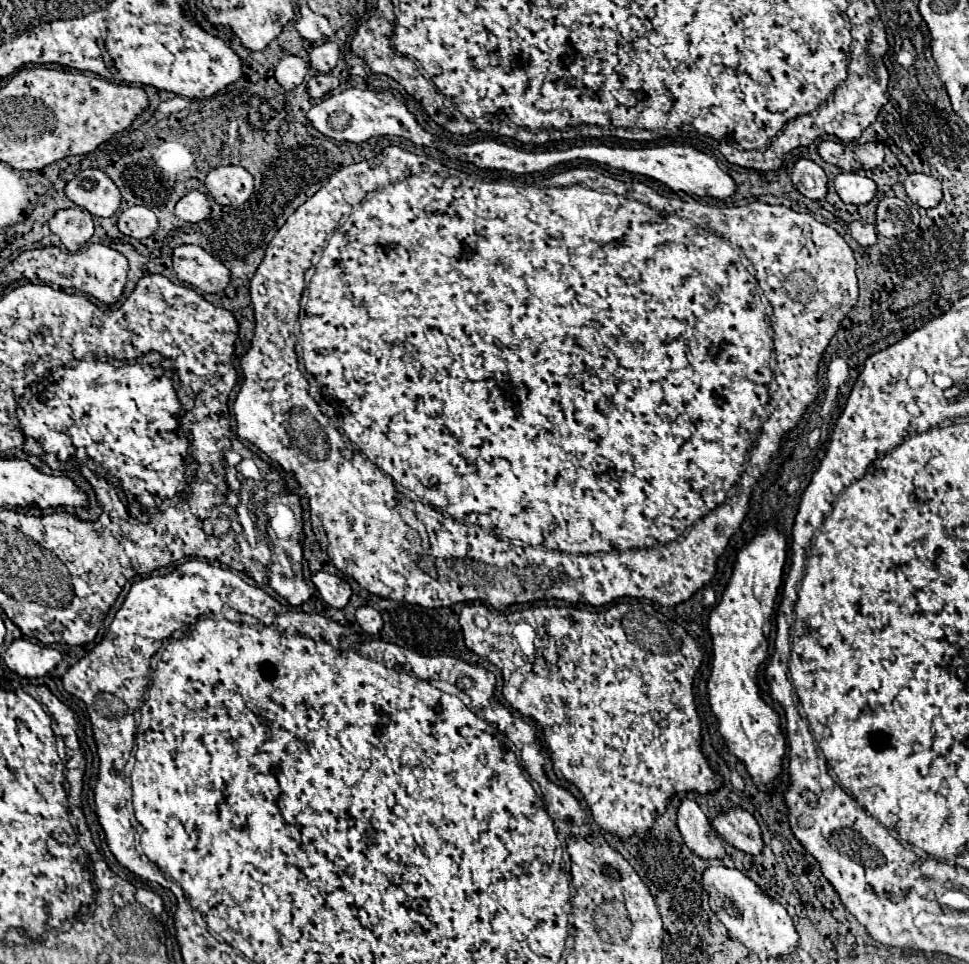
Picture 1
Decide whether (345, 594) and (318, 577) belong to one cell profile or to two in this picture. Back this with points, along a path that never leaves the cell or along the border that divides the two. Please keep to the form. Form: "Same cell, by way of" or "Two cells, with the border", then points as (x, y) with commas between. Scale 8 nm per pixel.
Same cell, by way of (331, 600)

